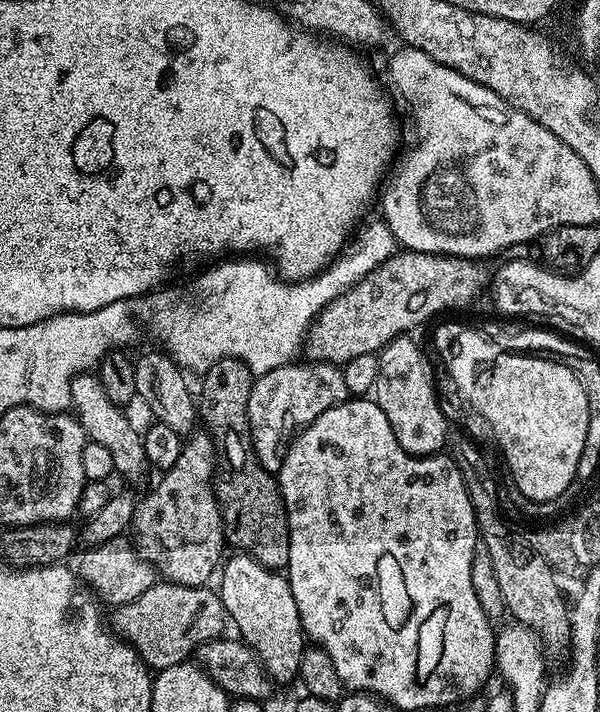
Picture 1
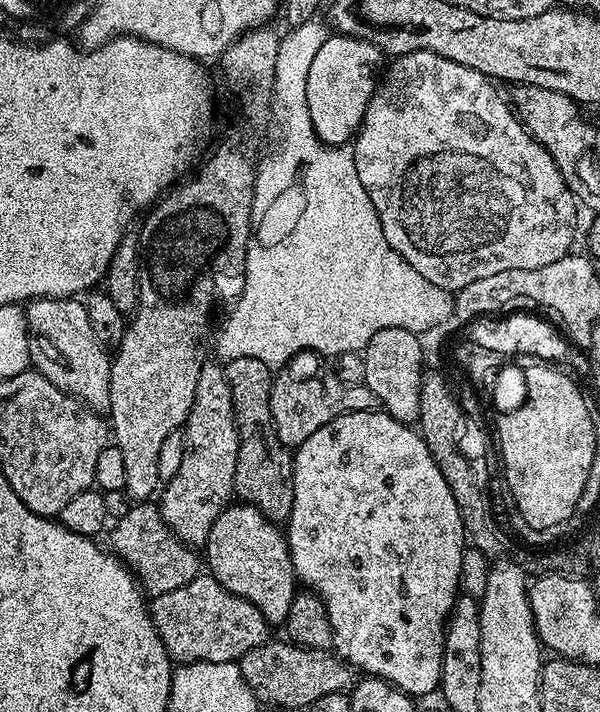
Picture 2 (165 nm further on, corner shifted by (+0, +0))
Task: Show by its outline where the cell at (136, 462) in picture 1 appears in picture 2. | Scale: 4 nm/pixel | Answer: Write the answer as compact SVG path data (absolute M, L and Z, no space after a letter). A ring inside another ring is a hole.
M41 298L27 305L24 317L28 323L28 359L35 371L41 372L58 390L77 397L97 414L107 413L110 406L110 370L112 361L106 348L90 330L85 305L76 298Z

